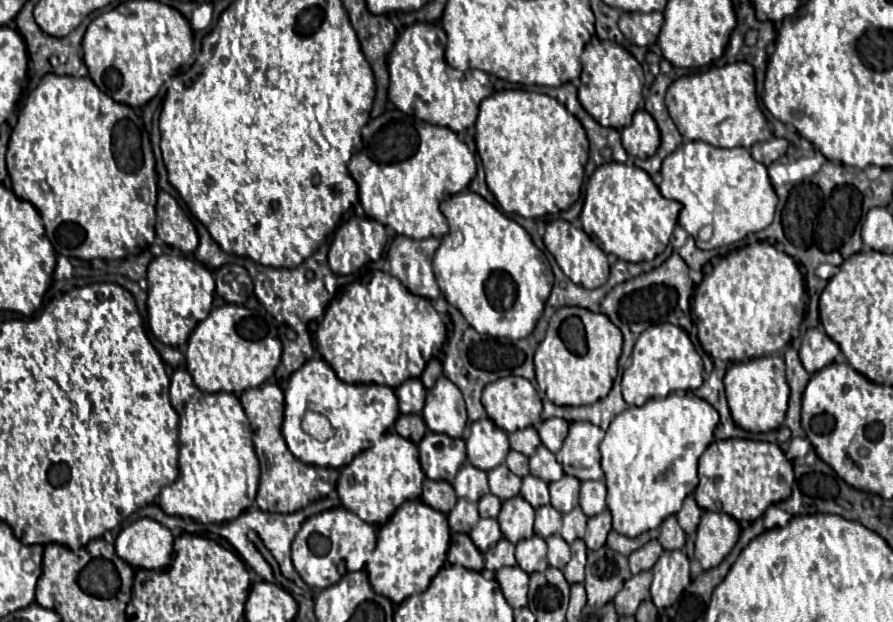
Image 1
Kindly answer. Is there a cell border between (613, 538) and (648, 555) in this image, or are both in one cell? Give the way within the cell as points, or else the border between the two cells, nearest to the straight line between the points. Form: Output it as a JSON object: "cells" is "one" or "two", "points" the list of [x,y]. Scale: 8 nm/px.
{"cells":"two","points":[[628,556],[630,556],[634,551],[636,551],[636,549],[643,547],[646,543],[648,543],[648,541],[650,541],[650,539]]}

